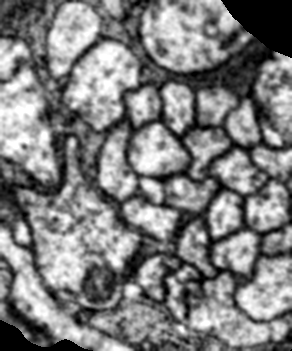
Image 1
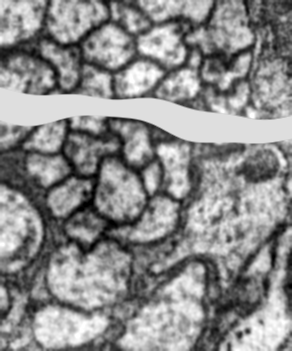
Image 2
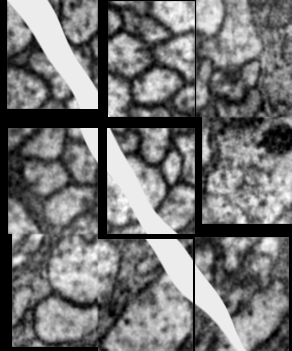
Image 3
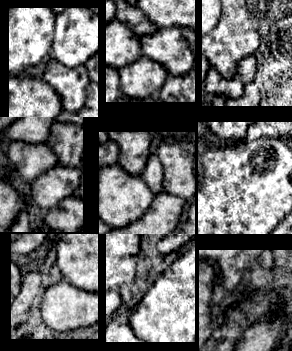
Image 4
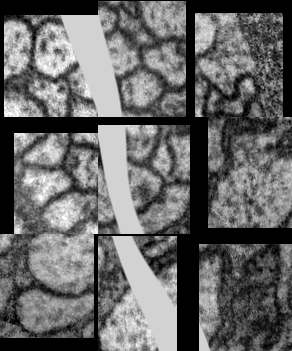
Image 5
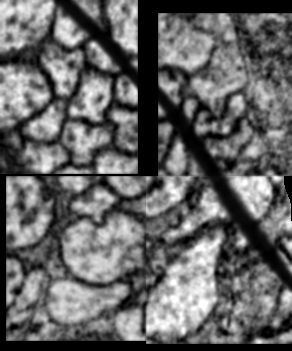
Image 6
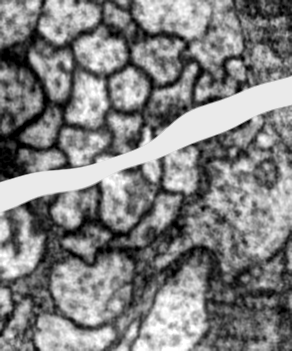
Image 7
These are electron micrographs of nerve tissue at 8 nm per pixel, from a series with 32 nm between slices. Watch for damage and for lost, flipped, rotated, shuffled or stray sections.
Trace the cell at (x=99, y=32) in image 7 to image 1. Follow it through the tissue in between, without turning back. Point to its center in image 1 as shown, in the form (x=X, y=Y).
(x=267, y=208)

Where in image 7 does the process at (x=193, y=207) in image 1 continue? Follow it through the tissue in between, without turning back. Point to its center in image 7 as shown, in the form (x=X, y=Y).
(x=127, y=130)

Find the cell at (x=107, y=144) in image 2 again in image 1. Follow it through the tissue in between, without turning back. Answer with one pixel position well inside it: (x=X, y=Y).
(x=204, y=144)

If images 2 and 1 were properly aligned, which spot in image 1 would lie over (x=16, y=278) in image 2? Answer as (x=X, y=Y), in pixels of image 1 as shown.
(x=136, y=15)

